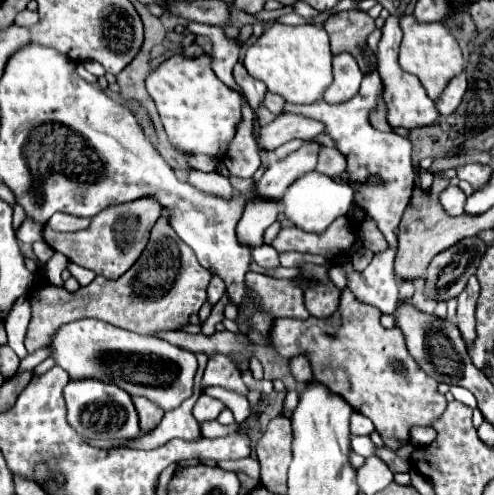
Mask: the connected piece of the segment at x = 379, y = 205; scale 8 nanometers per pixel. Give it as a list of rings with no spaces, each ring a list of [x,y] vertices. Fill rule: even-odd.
[[[372,73],[372,75],[364,77],[360,93],[356,97],[352,97],[350,101],[332,103],[332,105],[322,99],[310,103],[310,105],[286,103],[284,113],[296,113],[296,115],[310,117],[310,119],[316,119],[326,125],[326,129],[324,129],[326,135],[330,135],[334,139],[336,149],[346,157],[348,181],[356,181],[356,185],[360,183],[360,187],[362,187],[360,191],[354,191],[354,203],[364,207],[366,215],[378,223],[378,229],[384,233],[388,245],[398,247],[398,239],[396,239],[394,231],[412,197],[416,173],[414,173],[414,167],[410,161],[410,153],[412,153],[410,141],[406,137],[398,137],[394,133],[376,131],[368,123],[368,113],[374,109],[380,93],[382,93],[382,81],[380,81],[378,73]],[[368,177],[380,177],[380,185],[364,187],[364,181],[368,181]]]

